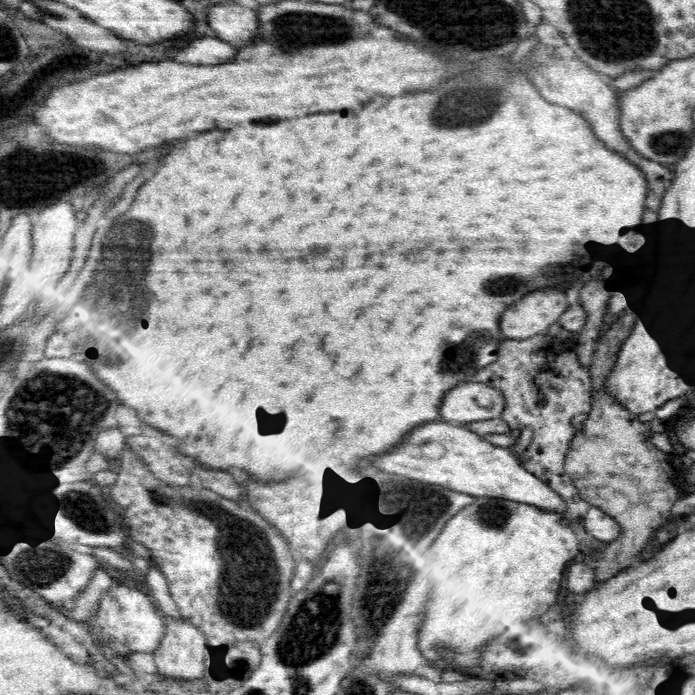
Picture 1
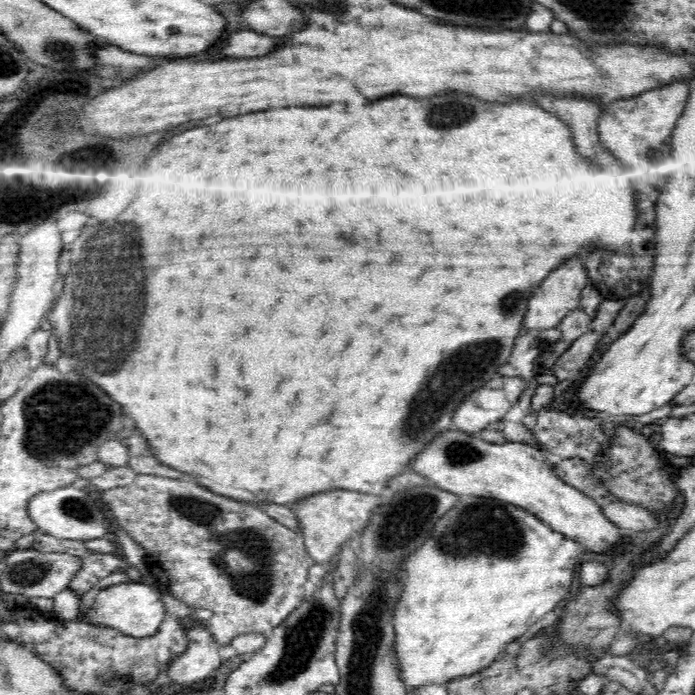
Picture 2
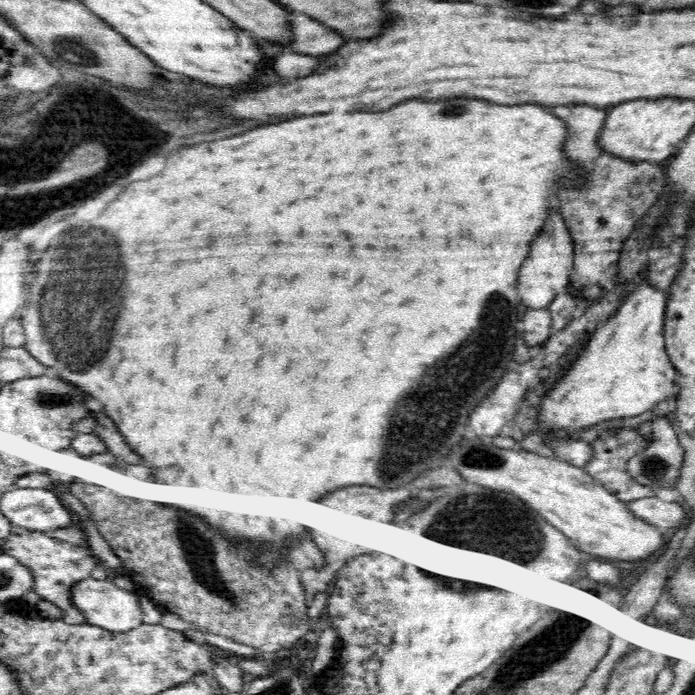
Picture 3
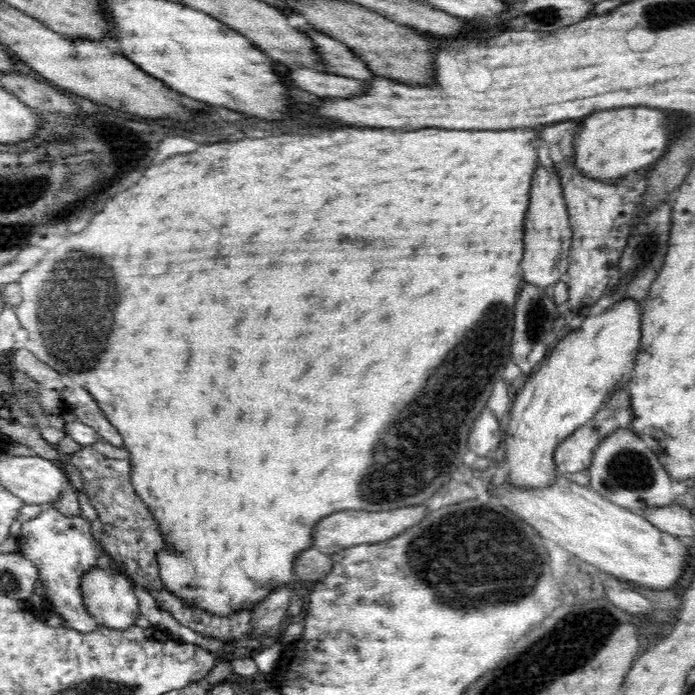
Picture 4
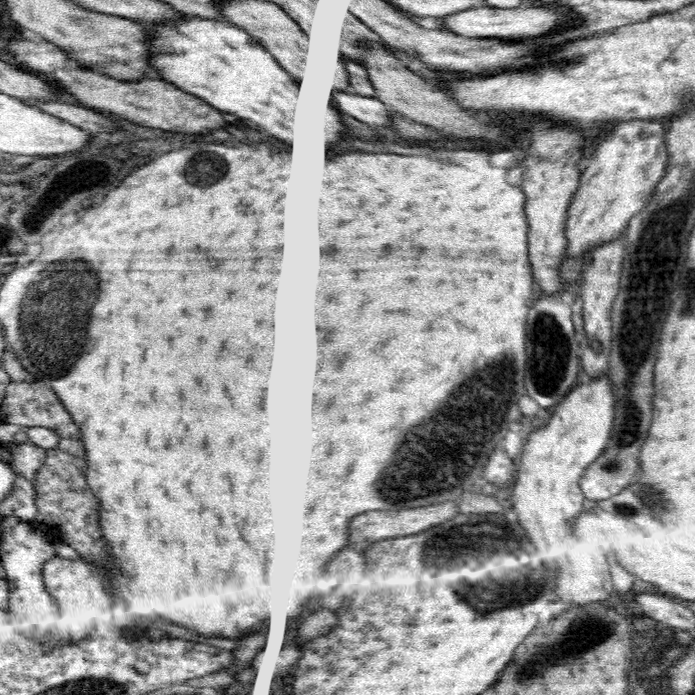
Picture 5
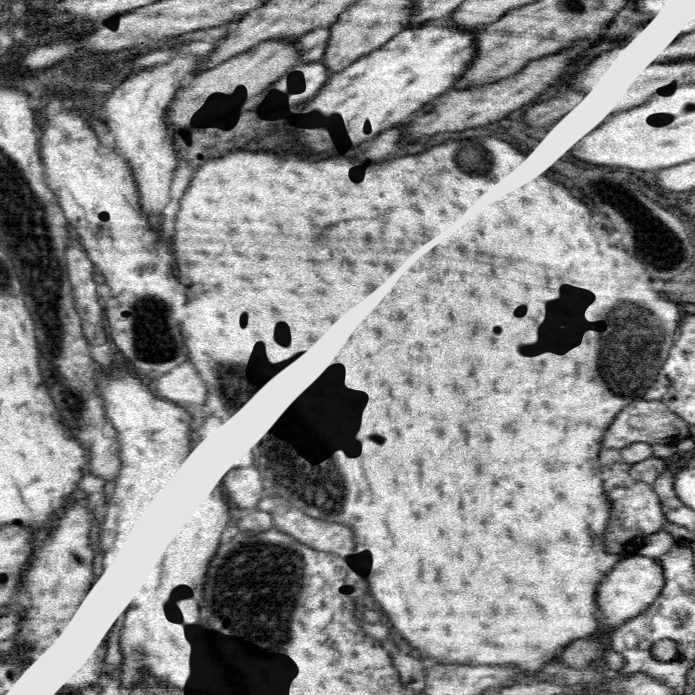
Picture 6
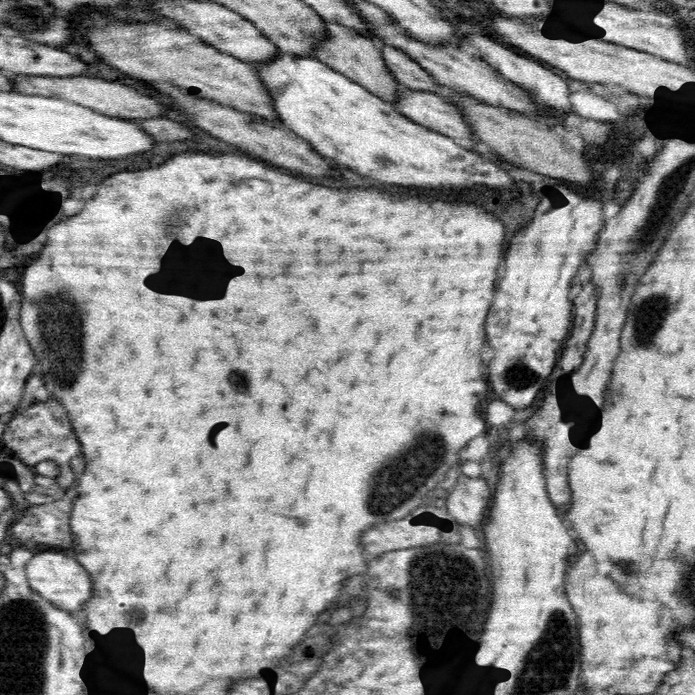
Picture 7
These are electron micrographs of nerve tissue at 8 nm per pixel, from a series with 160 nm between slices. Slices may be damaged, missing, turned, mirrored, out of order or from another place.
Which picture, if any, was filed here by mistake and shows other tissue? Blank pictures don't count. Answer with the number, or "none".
none

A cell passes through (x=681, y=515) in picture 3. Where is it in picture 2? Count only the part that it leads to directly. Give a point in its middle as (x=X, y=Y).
(x=630, y=518)

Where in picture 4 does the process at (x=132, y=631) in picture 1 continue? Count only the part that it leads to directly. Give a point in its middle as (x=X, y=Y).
(x=112, y=600)

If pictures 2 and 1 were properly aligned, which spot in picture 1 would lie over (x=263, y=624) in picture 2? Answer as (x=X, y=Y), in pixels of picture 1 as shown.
(x=249, y=648)

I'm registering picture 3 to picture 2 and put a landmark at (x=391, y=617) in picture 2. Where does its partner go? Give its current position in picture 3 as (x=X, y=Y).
(x=394, y=626)

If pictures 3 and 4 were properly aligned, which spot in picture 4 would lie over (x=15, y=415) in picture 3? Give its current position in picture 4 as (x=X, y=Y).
(x=23, y=402)

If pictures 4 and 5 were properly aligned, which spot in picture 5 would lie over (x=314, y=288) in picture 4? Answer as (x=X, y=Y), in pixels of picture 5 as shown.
(x=324, y=297)

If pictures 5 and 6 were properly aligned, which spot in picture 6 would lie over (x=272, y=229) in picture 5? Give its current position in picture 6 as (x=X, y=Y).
(x=400, y=220)

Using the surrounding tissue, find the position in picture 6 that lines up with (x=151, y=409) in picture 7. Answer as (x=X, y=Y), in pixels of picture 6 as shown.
(x=541, y=409)

